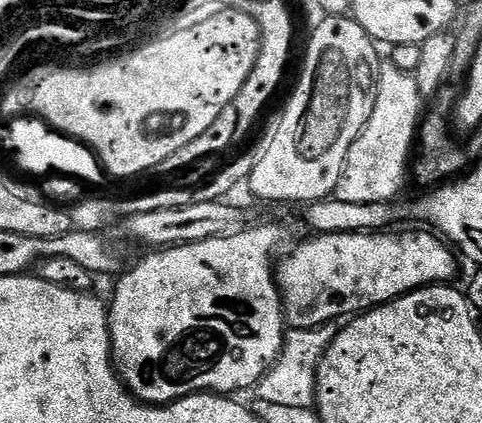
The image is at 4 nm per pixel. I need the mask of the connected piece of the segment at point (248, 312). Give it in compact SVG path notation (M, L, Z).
M255 223L250 226L249 229L240 231L236 235L228 235L227 237L213 237L207 241L201 241L200 243L192 243L191 245L175 245L173 247L162 247L157 251L150 251L146 258L139 263L135 269L130 269L126 274L123 272L121 276L117 278L118 286L114 289L114 298L109 298L108 301L108 316L110 319L110 358L114 361L114 372L118 374L119 379L122 380L122 384L126 386L129 392L133 393L139 401L148 405L171 405L173 401L179 401L185 397L191 397L194 393L221 393L223 395L238 395L241 389L253 390L263 376L277 363L278 357L281 355L281 349L283 341L286 337L288 326L282 316L282 295L278 288L276 280L276 257L274 261L274 252L281 247L286 241L286 233L278 225L261 225L261 223Z

